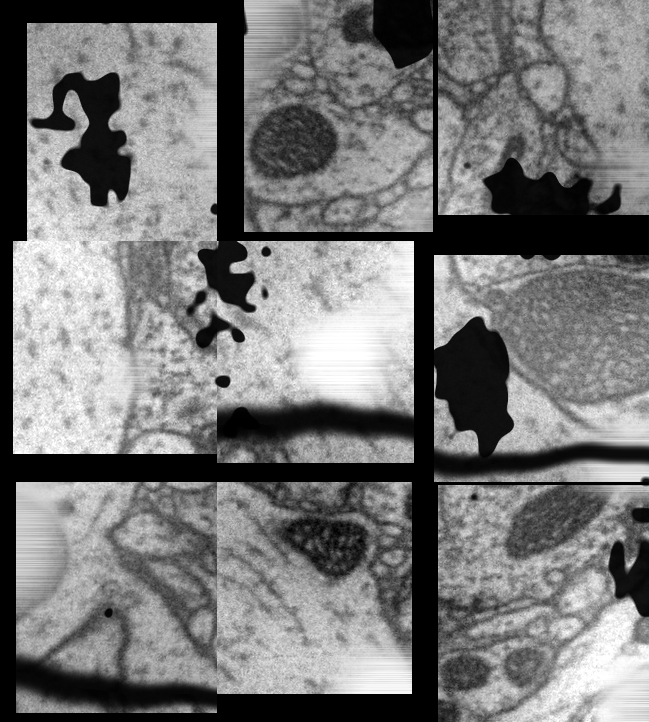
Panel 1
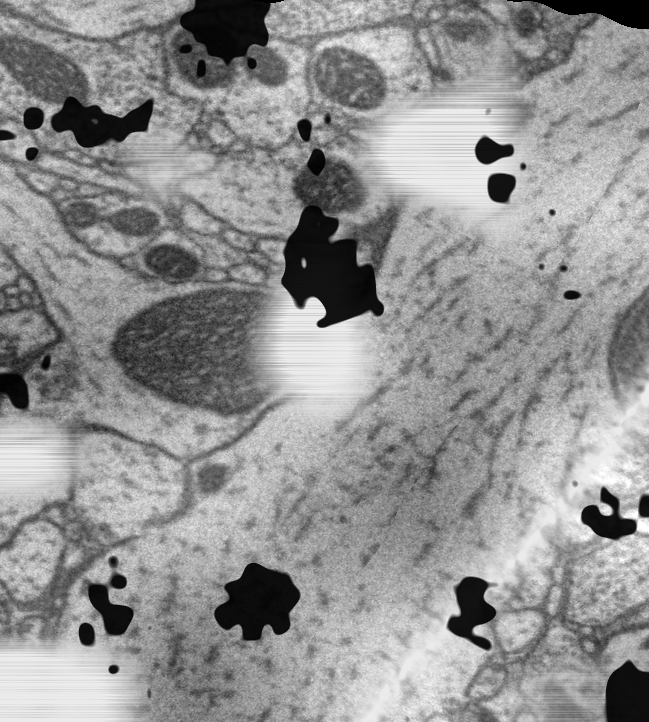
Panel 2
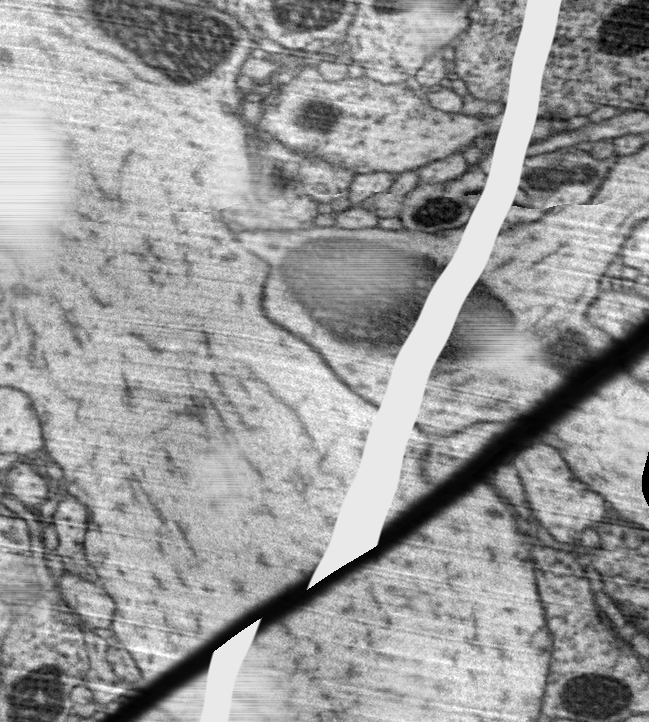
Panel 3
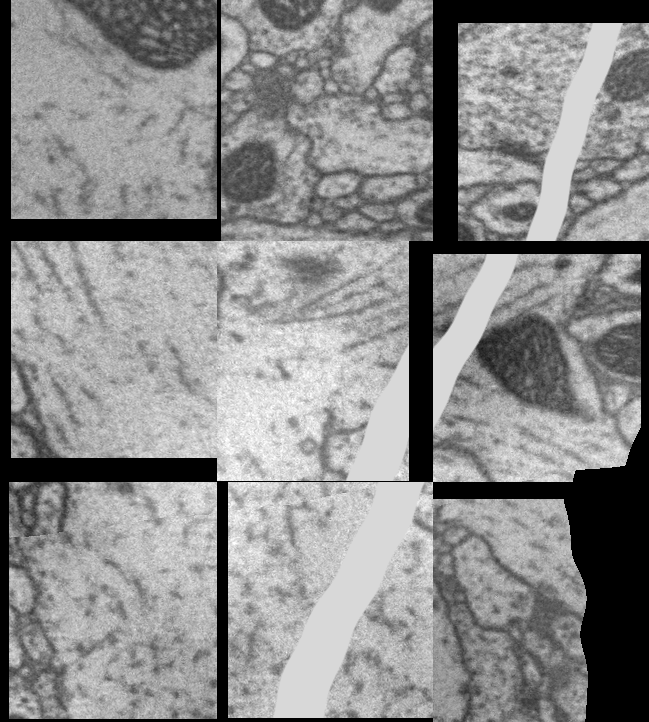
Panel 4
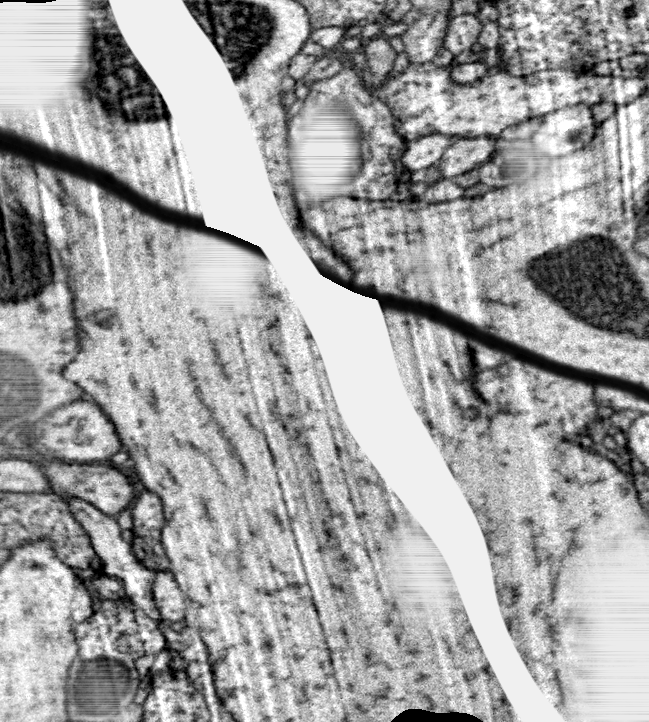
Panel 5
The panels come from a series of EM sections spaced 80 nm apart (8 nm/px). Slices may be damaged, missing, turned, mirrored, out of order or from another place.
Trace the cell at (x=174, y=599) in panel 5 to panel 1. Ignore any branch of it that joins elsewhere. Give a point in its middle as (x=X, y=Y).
(x=545, y=85)

